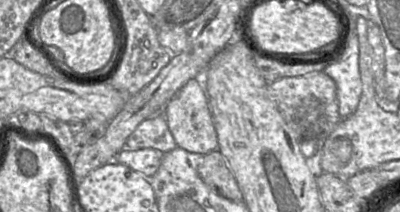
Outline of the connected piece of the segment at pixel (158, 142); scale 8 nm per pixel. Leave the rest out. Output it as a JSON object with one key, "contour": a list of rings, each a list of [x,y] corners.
{"contour":[[[163,114],[142,121],[125,143],[125,149],[153,148],[162,153],[170,152],[176,147],[178,146]]]}

